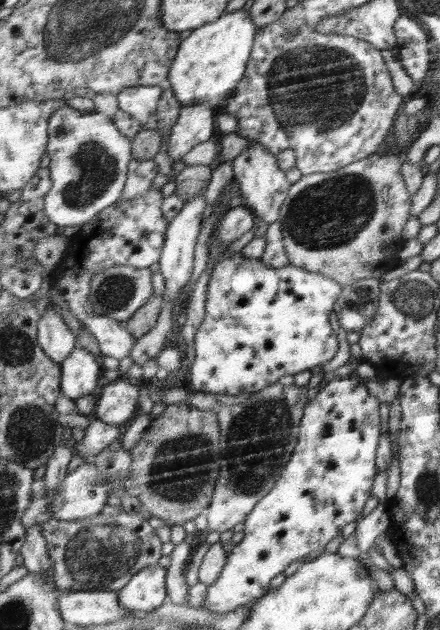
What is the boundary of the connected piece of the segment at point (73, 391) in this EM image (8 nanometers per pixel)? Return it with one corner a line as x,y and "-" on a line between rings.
78,348
62,364
63,392
72,401
93,394
104,385
100,357
87,348

